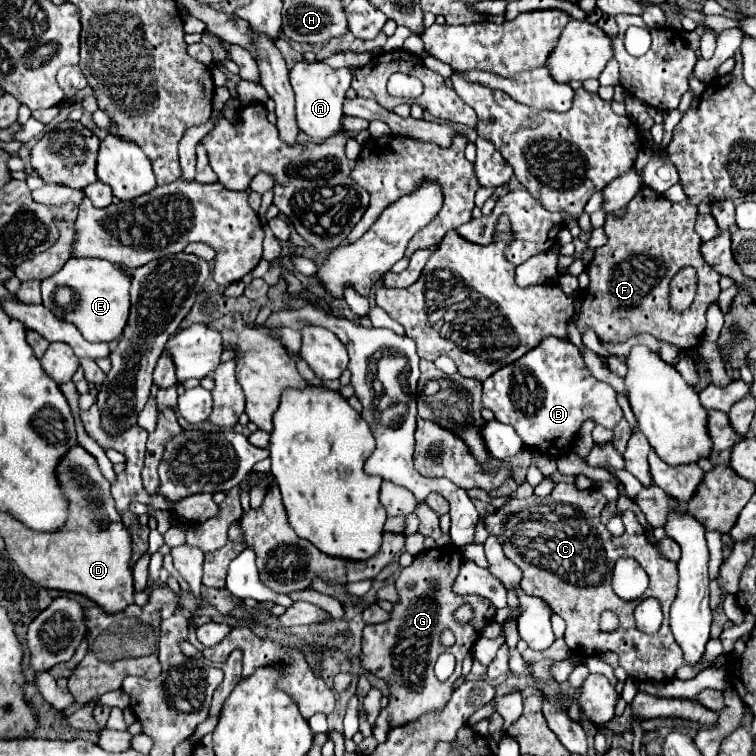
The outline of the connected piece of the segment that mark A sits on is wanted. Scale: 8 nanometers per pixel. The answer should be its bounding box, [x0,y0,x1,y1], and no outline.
[290,62,352,140]

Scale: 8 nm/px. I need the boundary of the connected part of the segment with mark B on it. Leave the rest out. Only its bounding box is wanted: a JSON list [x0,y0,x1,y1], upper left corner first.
[482,338,622,458]

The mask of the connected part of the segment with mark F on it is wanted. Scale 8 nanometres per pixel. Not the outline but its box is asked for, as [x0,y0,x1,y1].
[576,184,720,350]

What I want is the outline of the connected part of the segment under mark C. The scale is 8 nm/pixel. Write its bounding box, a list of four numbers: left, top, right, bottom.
[482,482,686,682]

